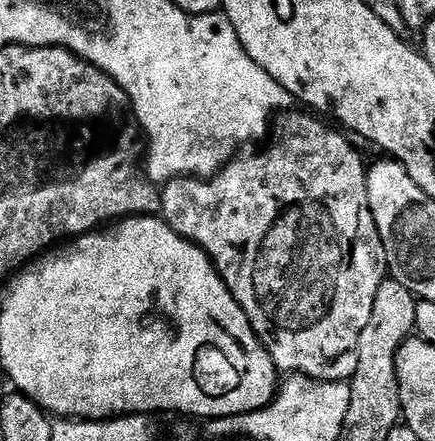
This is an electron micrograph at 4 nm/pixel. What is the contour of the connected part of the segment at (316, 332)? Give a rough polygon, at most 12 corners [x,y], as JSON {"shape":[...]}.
{"shape":[[313,113],[160,214],[287,375],[354,377],[388,276],[367,159]]}

